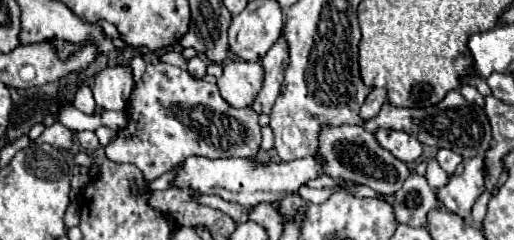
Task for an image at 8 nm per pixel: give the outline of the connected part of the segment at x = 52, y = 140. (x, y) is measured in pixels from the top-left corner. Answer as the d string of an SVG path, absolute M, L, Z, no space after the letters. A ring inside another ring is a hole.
M54 121L50 127L44 129L44 133L36 139L36 143L50 143L52 147L66 151L72 145L72 133L62 123Z

